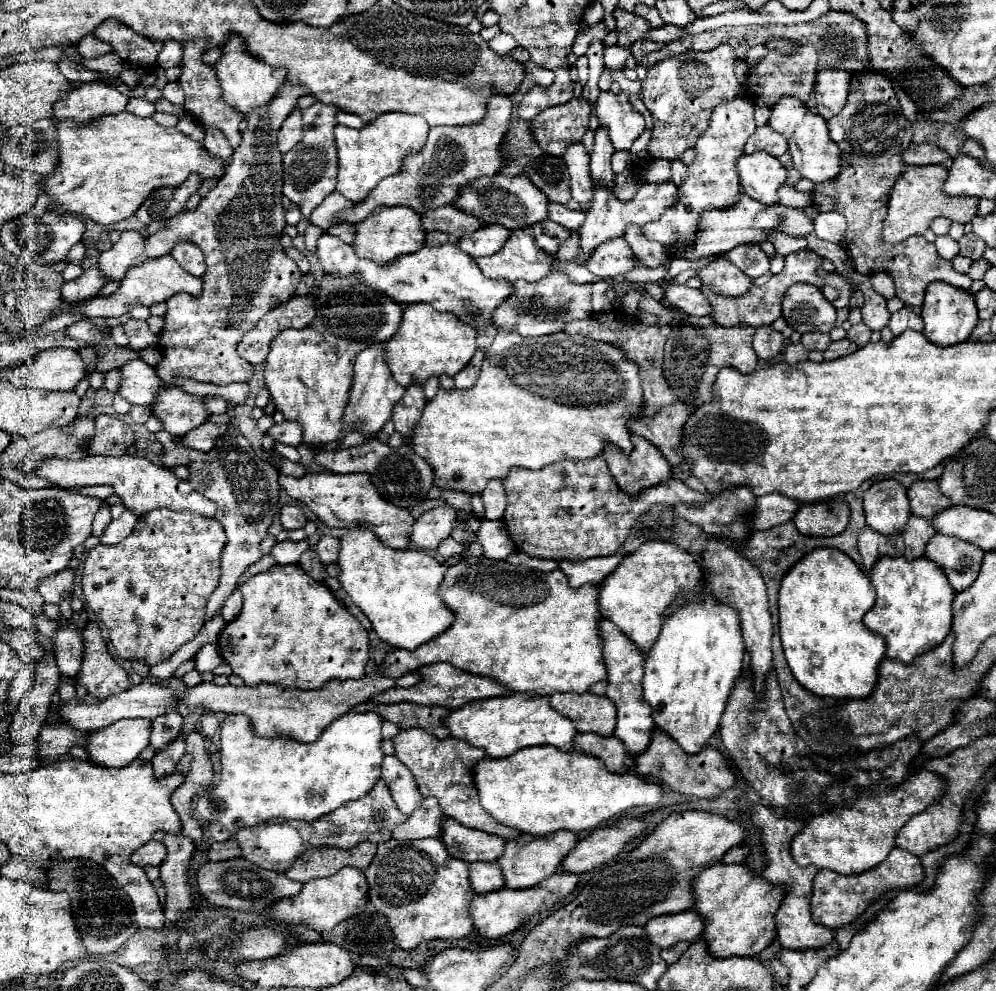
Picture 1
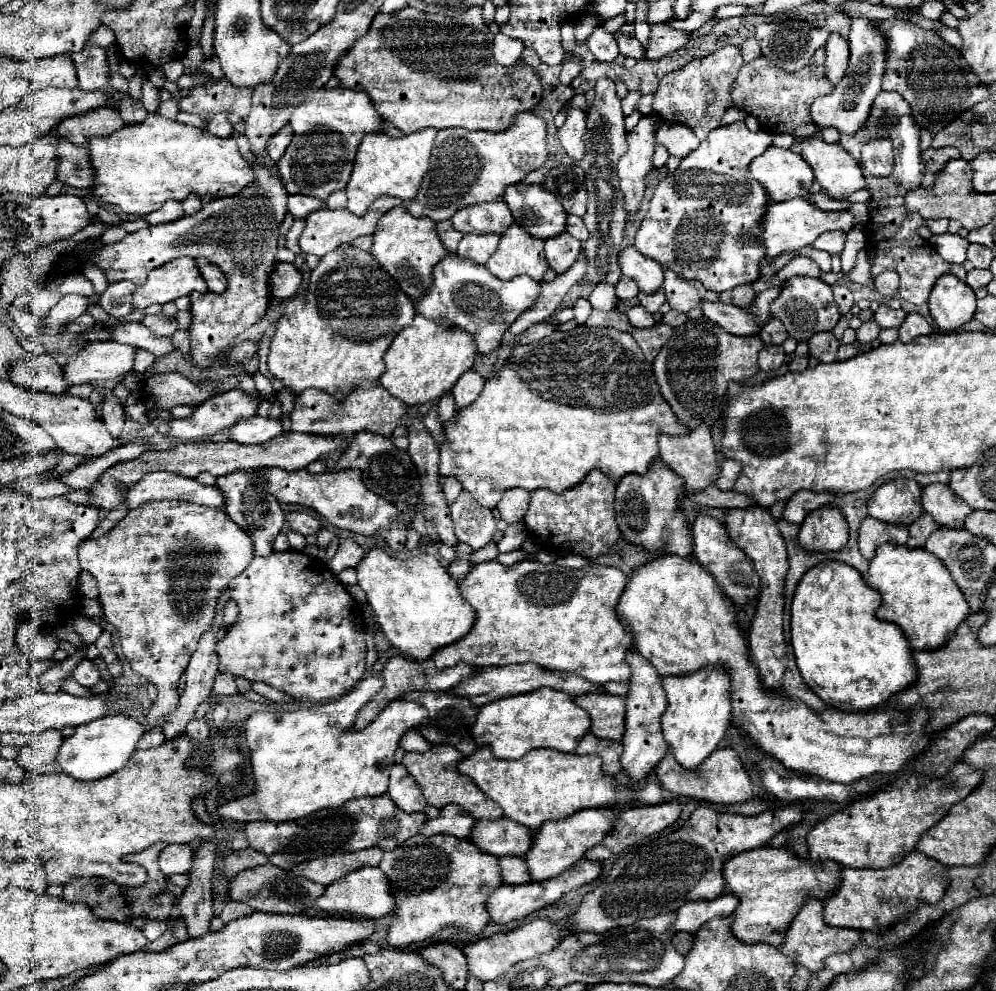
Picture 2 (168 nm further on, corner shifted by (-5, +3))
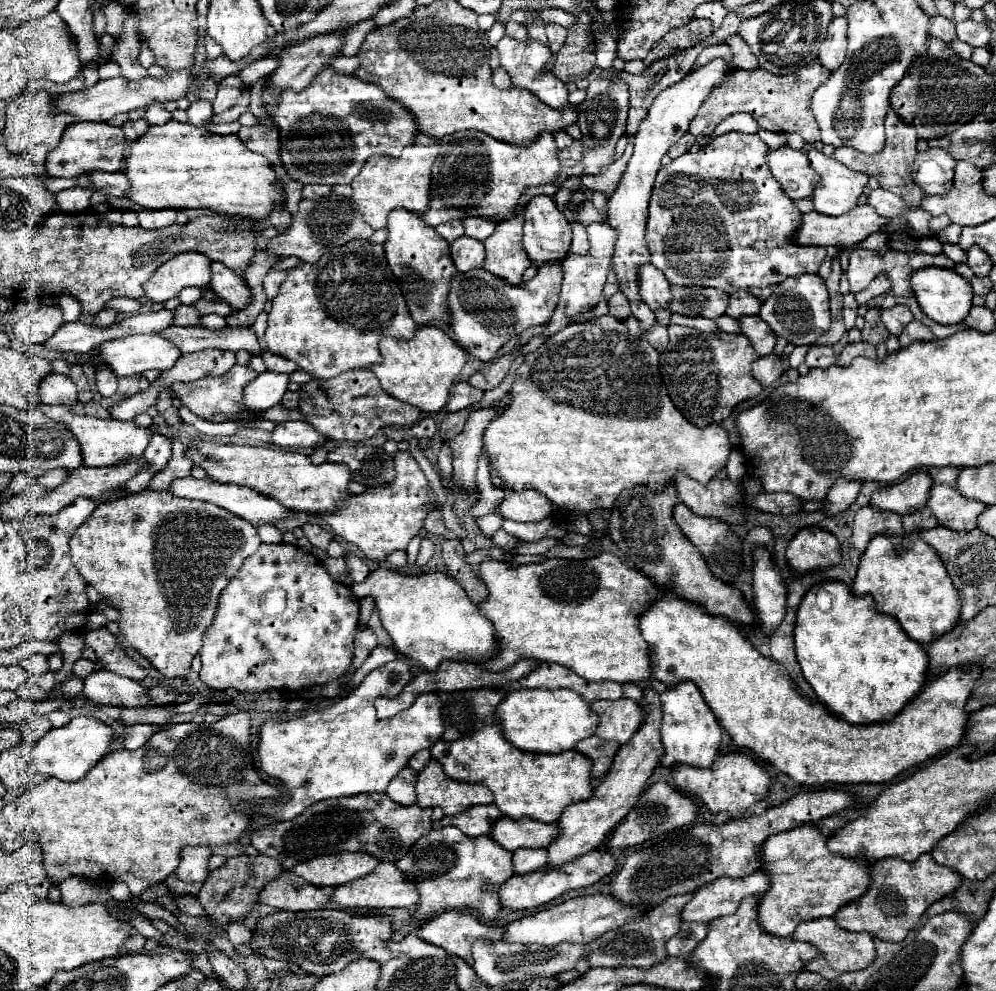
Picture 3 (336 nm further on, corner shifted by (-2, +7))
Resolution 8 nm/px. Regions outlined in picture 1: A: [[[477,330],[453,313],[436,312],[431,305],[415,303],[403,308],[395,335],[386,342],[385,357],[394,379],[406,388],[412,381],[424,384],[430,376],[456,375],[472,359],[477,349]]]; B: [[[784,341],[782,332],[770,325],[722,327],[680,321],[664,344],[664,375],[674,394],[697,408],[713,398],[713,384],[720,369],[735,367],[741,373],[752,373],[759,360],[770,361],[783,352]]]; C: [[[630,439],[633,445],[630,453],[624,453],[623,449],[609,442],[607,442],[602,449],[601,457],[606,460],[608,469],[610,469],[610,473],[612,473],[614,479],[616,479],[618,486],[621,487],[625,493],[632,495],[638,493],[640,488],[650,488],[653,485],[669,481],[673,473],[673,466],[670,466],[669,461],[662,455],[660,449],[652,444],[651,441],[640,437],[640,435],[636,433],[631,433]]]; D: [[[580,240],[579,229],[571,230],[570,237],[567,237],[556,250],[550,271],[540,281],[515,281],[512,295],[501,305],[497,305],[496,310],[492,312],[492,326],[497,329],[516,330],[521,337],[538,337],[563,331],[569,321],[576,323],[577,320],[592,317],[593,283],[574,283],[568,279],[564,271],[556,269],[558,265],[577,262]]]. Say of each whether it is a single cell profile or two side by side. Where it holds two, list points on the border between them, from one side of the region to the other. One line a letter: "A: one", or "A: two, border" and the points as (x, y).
A: one
B: two, border (755, 328), (752, 335), (752, 348), (759, 359)
C: one
D: one

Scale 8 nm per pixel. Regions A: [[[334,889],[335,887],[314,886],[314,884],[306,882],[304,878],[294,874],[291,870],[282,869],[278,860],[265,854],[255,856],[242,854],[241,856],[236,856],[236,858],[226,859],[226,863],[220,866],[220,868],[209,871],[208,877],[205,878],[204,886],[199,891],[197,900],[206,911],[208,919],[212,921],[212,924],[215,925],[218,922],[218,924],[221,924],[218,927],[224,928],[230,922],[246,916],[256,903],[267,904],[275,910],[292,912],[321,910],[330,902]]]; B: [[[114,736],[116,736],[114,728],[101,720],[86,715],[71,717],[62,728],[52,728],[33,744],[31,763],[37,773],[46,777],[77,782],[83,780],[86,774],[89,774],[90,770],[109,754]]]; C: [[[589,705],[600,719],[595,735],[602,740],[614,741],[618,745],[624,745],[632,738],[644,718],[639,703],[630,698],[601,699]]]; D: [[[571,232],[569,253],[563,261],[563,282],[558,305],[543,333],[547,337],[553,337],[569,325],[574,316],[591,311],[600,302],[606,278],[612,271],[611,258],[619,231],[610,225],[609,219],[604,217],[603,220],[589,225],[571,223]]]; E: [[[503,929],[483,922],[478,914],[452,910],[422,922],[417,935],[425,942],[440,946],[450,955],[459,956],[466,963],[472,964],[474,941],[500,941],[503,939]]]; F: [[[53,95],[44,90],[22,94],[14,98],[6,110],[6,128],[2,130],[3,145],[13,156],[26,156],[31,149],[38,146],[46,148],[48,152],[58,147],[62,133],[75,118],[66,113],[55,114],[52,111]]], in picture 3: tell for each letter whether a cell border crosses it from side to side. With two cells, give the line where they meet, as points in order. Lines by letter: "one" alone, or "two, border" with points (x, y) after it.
A: two, border (282, 869), (257, 892), (256, 898), (258, 902)
B: one
C: one
D: two, border (586, 225), (585, 229), (589, 245), (586, 252), (582, 254), (569, 253)
E: one
F: one

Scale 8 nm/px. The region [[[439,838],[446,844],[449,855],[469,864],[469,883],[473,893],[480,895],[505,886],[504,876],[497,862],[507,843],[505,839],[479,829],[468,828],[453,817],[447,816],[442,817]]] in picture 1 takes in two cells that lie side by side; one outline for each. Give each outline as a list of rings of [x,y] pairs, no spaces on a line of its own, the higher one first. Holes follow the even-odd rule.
[[[447,816],[442,817],[439,838],[446,844],[449,855],[468,864],[473,861],[497,861],[507,843],[501,837],[468,828]]]
[[[473,861],[469,864],[470,889],[476,895],[488,893],[505,886],[504,876],[497,861]]]

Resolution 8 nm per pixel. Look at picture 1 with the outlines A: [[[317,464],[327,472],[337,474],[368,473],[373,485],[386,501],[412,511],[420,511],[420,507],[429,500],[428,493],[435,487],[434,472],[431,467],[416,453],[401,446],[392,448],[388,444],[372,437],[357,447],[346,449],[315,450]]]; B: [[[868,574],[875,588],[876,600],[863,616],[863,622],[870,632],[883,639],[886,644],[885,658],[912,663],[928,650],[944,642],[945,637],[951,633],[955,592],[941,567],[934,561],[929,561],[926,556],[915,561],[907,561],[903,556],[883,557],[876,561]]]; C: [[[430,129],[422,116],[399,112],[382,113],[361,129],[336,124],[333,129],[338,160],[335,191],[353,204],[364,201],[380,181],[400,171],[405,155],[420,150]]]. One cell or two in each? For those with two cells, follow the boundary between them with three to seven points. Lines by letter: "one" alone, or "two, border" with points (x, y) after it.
A: one
B: one
C: one

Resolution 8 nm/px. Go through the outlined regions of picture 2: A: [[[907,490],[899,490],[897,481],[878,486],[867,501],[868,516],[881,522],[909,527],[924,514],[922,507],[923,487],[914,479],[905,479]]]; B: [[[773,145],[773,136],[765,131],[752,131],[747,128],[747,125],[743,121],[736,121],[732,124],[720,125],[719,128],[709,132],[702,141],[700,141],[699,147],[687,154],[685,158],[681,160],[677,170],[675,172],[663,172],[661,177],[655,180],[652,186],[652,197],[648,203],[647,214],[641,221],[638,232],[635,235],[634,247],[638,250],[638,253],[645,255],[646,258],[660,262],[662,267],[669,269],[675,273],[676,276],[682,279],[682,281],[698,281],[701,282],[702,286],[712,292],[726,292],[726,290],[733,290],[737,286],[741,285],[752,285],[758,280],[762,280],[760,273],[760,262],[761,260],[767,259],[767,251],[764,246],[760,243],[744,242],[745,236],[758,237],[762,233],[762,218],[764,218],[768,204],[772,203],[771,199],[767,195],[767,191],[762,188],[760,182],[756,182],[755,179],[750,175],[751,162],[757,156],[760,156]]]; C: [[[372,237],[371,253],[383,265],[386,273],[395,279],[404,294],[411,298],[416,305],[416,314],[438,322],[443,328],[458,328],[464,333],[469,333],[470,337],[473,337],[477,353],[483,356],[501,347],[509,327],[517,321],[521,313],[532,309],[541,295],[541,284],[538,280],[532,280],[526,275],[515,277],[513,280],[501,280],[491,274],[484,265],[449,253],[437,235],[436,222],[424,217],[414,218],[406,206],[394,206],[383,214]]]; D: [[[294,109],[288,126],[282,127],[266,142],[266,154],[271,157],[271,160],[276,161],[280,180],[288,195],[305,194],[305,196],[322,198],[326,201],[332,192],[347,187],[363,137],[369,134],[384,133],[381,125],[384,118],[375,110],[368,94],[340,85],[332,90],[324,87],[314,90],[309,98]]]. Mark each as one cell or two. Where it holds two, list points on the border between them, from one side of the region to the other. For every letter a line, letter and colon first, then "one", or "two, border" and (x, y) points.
A: one
B: one
C: two, border (449, 253), (432, 270), (432, 284), (428, 292), (414, 303)
D: two, border (288, 125), (292, 132), (292, 137), (277, 161)

